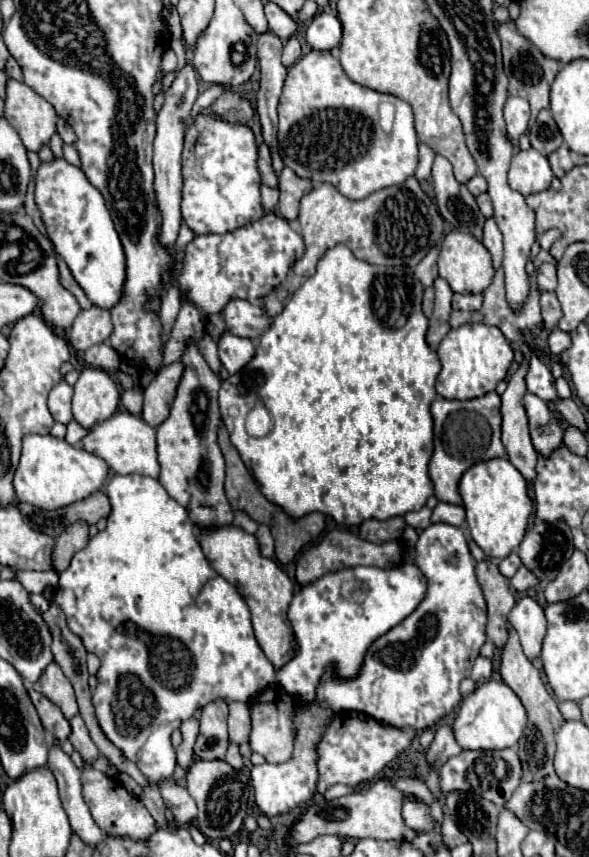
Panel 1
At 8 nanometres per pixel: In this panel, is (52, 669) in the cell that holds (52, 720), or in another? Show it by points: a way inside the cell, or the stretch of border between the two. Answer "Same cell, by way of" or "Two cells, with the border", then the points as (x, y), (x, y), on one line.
Two cells, with the border (32, 686), (38, 693), (42, 693), (54, 705), (57, 705), (64, 714), (64, 717), (69, 720)

